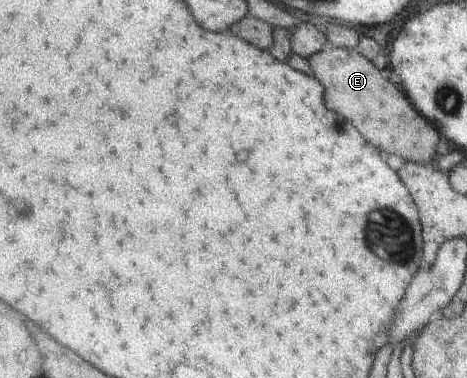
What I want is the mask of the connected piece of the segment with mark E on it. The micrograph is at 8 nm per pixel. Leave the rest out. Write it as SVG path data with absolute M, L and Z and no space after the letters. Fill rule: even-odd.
M329 45L325 50L308 57L314 76L327 87L327 107L351 119L377 149L401 155L409 162L427 163L435 155L441 141L439 131L411 105L411 101L385 79L375 64L356 50ZM385 127L387 133L383 133ZM379 131L379 133L377 133Z

